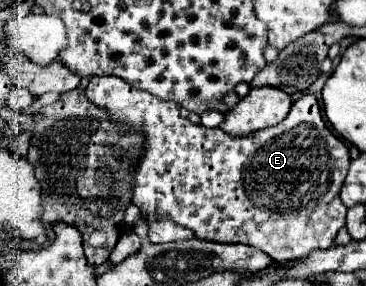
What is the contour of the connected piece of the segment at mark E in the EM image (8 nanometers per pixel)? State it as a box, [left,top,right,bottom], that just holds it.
[85,76,349,262]

